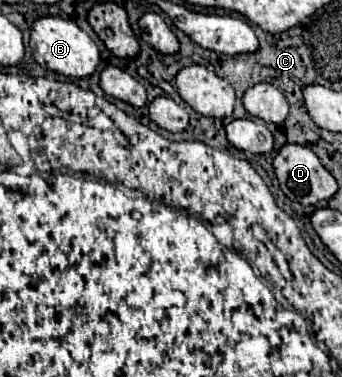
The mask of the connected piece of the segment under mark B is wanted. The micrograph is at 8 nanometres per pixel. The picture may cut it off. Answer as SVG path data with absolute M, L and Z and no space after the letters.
M47 16L35 20L29 44L33 50L33 58L39 66L63 74L67 78L87 78L97 70L101 62L97 44L73 20L65 20L59 16Z

